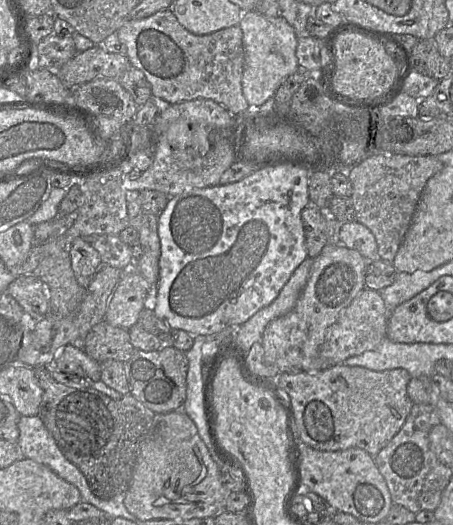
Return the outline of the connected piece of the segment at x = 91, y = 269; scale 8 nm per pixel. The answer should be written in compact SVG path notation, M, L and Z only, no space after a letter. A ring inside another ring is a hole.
M82 238L75 239L69 246L71 266L78 283L87 288L89 282L102 266L98 251Z

